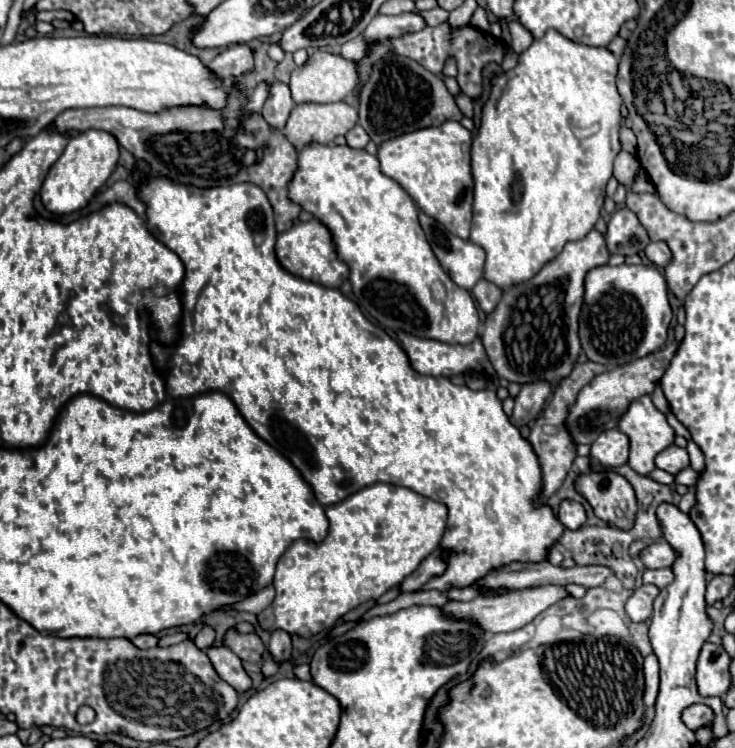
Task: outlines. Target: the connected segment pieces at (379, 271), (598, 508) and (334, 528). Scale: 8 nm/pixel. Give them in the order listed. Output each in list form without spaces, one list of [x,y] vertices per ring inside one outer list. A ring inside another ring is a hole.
[[[310,142],[298,150],[298,168],[288,182],[288,198],[318,218],[332,234],[338,258],[350,268],[350,284],[358,304],[384,328],[404,330],[420,338],[434,338],[446,344],[472,344],[478,338],[480,316],[468,290],[456,286],[442,270],[418,220],[418,206],[408,192],[392,178],[384,176],[376,156],[366,150]],[[442,282],[446,298],[436,300],[432,284]]]
[[[590,470],[588,474],[580,474],[576,478],[576,492],[582,494],[590,506],[594,508],[594,514],[622,530],[628,530],[634,524],[634,516],[636,516],[636,498],[634,498],[634,490],[630,486],[630,482],[618,474],[616,470],[606,470],[606,472],[594,472]]]
[[[372,484],[354,492],[346,500],[328,506],[328,536],[318,544],[310,540],[296,540],[280,558],[274,574],[276,598],[264,612],[258,614],[260,628],[268,632],[284,630],[288,634],[298,634],[304,638],[322,632],[318,630],[318,624],[322,628],[332,628],[334,622],[346,612],[368,600],[380,598],[390,588],[396,588],[408,574],[412,574],[418,564],[438,548],[446,526],[446,514],[448,510],[444,504],[394,484]]]

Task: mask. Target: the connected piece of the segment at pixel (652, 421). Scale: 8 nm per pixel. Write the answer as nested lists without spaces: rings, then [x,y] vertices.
[[[642,396],[640,400],[634,400],[634,402],[630,404],[628,412],[620,418],[618,428],[630,438],[630,460],[628,460],[630,468],[636,470],[640,476],[646,476],[646,478],[648,478],[650,472],[656,468],[656,466],[654,466],[654,458],[656,458],[662,450],[666,450],[668,446],[672,446],[672,444],[674,444],[674,438],[676,438],[676,434],[674,434],[674,430],[670,428],[666,416],[664,416],[660,410],[656,410],[656,406],[652,404],[650,396]]]

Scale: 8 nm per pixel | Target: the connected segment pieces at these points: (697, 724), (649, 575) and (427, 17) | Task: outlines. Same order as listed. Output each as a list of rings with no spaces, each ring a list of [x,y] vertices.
[[[692,704],[692,708],[684,710],[684,724],[688,724],[690,730],[698,730],[702,726],[712,728],[714,724],[714,710],[706,704]]]
[[[660,568],[660,570],[646,570],[644,572],[644,584],[656,584],[658,588],[666,588],[674,580],[672,568]]]
[[[436,6],[434,10],[422,12],[420,16],[424,18],[424,22],[426,22],[428,26],[440,26],[440,24],[444,24],[444,22],[448,20],[448,12],[446,12],[446,10],[442,10],[440,6]]]

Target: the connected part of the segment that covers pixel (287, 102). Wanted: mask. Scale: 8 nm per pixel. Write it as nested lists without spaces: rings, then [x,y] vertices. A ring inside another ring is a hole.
[[[274,82],[274,84],[270,86],[266,104],[264,104],[264,108],[262,108],[264,120],[266,120],[270,126],[282,130],[282,128],[286,126],[286,120],[288,120],[292,108],[294,108],[294,100],[292,100],[292,94],[290,94],[288,84],[284,84],[284,82]]]

